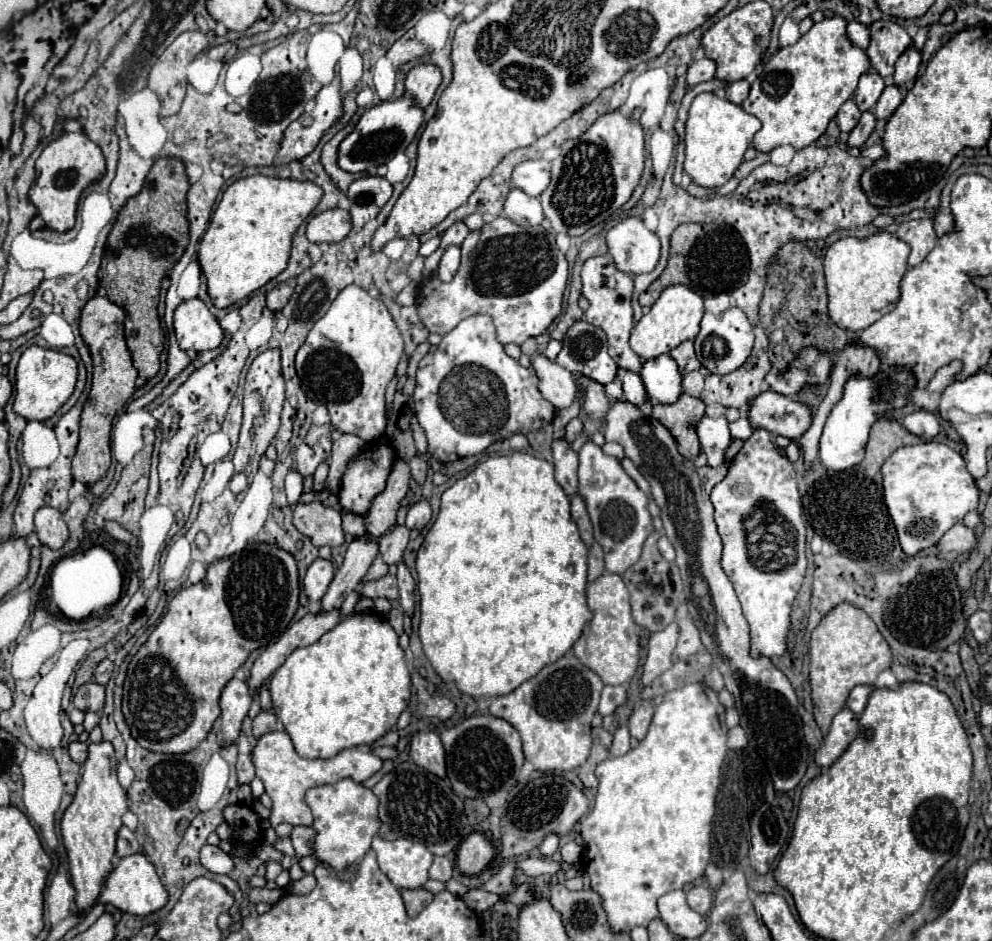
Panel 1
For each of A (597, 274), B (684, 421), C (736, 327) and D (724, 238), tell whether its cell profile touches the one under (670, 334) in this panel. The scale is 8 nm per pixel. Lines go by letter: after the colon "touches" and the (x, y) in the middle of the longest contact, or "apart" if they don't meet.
A: touches (631, 346)
B: apart
C: touches (699, 326)
D: touches (672, 285)

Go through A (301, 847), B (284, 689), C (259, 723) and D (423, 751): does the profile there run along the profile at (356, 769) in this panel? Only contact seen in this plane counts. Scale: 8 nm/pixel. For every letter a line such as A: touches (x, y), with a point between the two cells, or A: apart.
A: touches (302, 825)
B: touches (308, 757)
C: touches (267, 732)
D: apart

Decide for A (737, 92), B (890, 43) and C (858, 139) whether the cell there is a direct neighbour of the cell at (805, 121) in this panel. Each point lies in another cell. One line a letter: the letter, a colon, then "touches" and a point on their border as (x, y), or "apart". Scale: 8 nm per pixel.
A: touches (747, 96)
B: touches (869, 60)
C: apart

